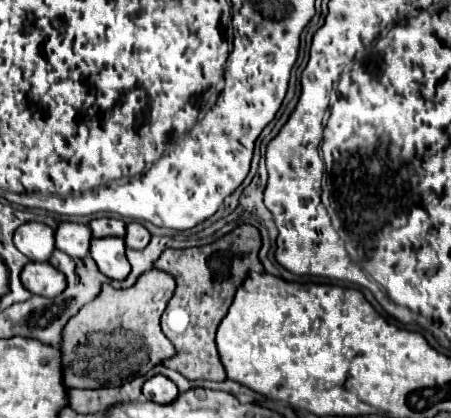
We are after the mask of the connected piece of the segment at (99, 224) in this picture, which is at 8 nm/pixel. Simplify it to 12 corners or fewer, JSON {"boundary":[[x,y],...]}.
{"boundary":[[118,218],[90,222],[92,236],[124,236],[126,224]]}

